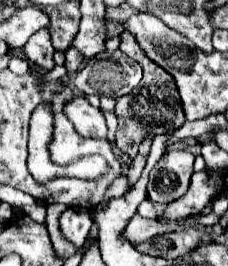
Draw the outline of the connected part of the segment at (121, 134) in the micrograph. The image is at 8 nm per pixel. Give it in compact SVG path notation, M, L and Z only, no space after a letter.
M128 32L122 34L120 52L124 52L128 58L134 58L144 70L144 78L142 78L140 86L136 90L132 90L132 94L126 94L116 100L116 116L118 116L116 146L118 146L118 150L122 150L130 158L134 158L138 154L138 146L142 144L142 140L146 136L158 136L158 134L164 134L166 130L180 128L184 124L184 110L182 110L182 102L180 102L178 90L176 90L176 84L172 82L172 76L166 70L162 70L160 66L156 66L148 56L144 56L140 46L136 46L136 40Z

